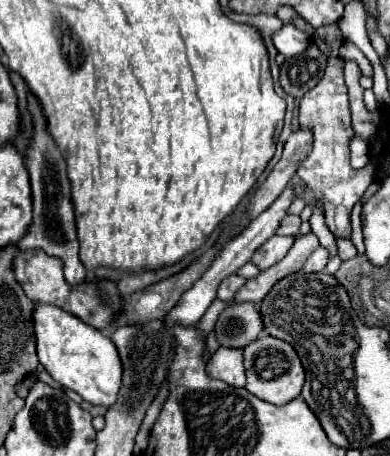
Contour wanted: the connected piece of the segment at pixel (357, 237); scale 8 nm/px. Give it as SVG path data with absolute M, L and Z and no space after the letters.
M359 200L351 212L351 225L352 225L352 234L351 241L355 245L358 255L365 253L365 246L363 242L362 226L361 226L361 210L363 207L363 202Z

